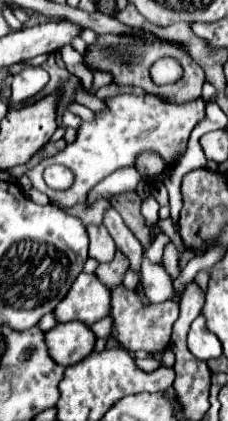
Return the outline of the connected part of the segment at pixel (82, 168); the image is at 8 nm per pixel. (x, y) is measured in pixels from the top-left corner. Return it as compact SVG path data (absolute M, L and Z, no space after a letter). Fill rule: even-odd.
M150 94L145 97L118 95L118 97L108 99L106 105L108 105L108 109L104 113L96 113L96 119L92 123L84 121L80 125L78 137L72 145L68 145L56 157L40 161L32 171L28 171L32 185L38 191L46 193L52 201L60 203L62 207L72 207L76 203L86 201L88 191L94 185L98 185L98 181L102 181L104 177L108 177L110 173L114 173L120 167L134 165L136 155L140 155L142 151L156 151L170 165L174 165L176 155L186 151L190 131L204 117L204 101L202 99L190 101L184 105L170 105L170 103L164 103L157 96ZM56 163L68 167L74 173L74 183L66 191L54 191L42 179L44 169L50 165L56 165Z

